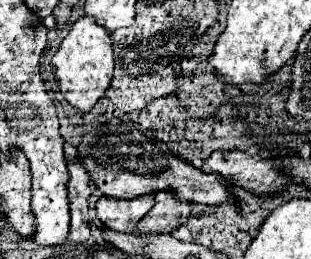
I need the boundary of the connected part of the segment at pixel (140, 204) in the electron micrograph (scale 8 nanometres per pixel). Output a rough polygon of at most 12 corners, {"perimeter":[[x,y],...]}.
{"perimeter":[[102,196],[96,212],[106,228],[130,234],[154,196]]}

